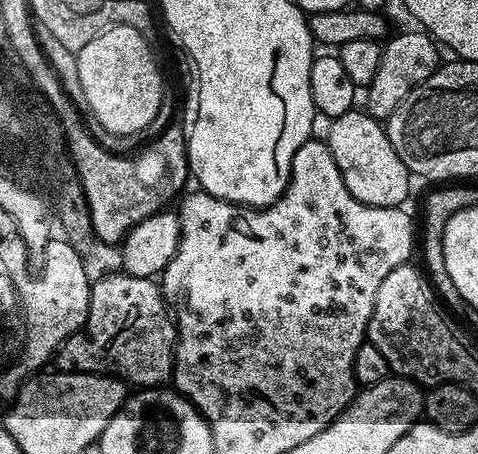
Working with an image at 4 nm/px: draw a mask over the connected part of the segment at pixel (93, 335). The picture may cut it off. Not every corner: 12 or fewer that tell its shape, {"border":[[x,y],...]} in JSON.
{"border":[[105,274],[56,369],[161,388],[177,324],[152,278]]}

